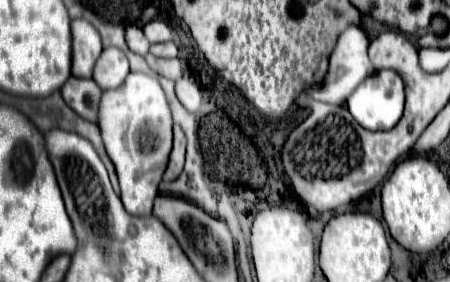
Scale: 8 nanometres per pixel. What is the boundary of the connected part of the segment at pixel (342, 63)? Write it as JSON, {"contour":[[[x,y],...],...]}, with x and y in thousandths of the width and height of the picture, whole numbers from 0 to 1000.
{"contour":[[[776,96],[758,117],[753,145],[749,145],[749,167],[744,181],[736,188],[736,223],[731,223],[731,252],[722,266],[722,287],[713,301],[696,301],[687,316],[678,316],[664,351],[660,351],[660,372],[673,379],[678,351],[682,344],[696,344],[704,358],[722,358],[722,365],[740,365],[740,372],[758,372],[771,358],[771,344],[789,323],[789,309],[811,287],[820,266],[833,259],[829,245],[829,223],[816,195],[816,167],[820,167],[820,138],[811,124],[811,110],[802,96]]]}

